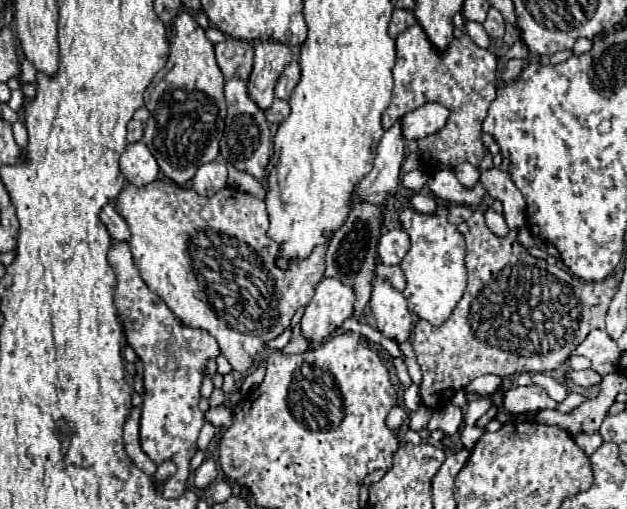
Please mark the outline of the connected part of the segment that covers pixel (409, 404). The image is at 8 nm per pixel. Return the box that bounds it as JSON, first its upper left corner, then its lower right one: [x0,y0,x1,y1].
[404,384,422,412]

